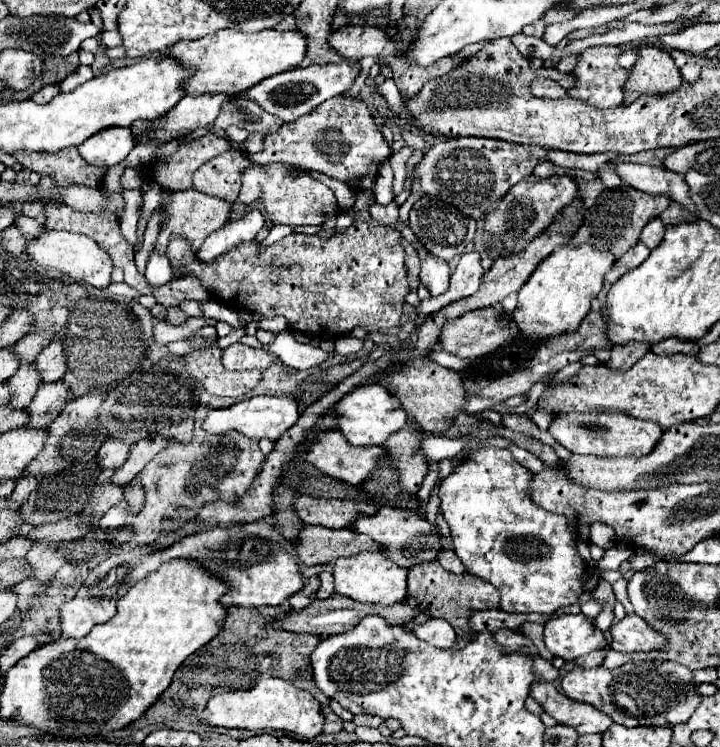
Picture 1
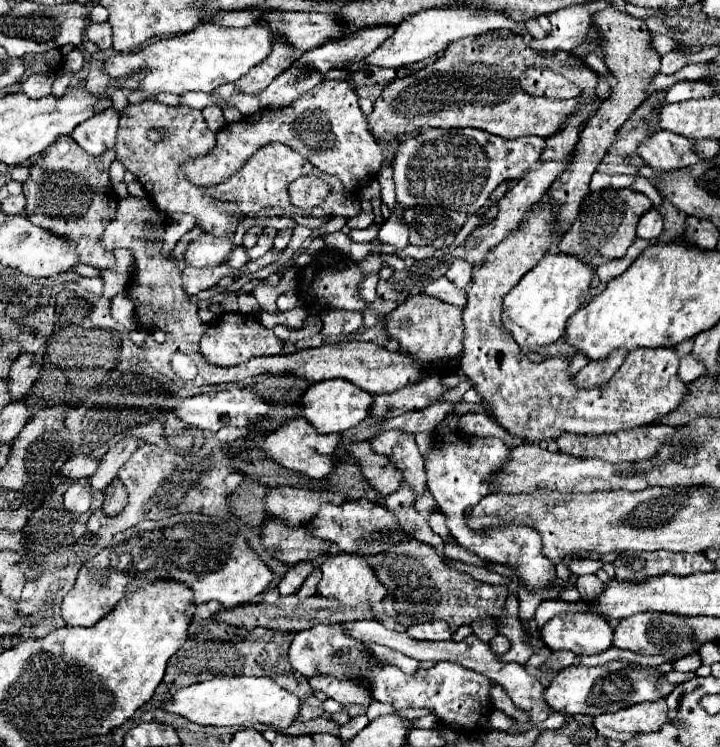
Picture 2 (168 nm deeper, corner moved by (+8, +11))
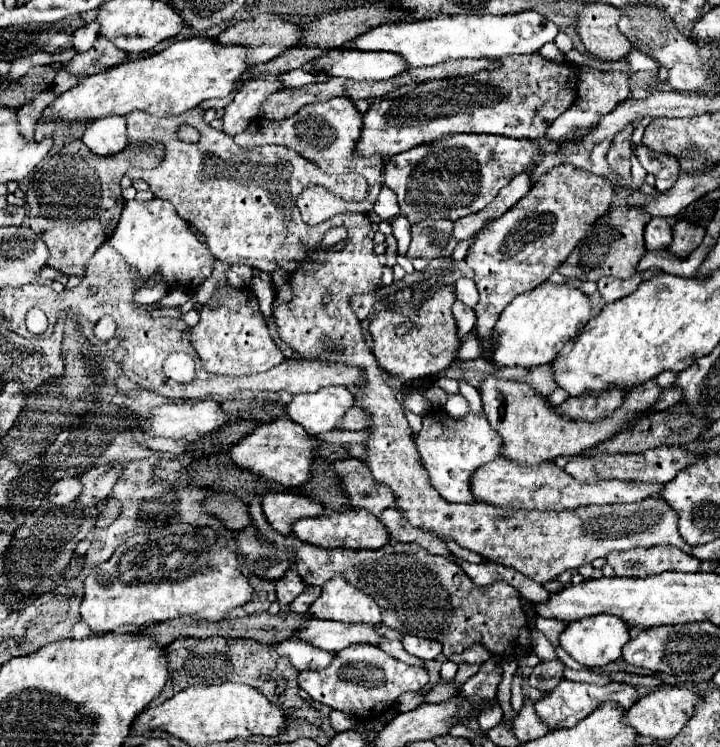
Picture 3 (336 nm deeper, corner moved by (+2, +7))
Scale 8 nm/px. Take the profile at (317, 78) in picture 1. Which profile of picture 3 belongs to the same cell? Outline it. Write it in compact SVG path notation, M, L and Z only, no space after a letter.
M524 10L518 14L504 14L504 16L440 14L430 20L418 20L418 22L404 20L396 24L382 24L370 28L368 32L350 40L348 48L362 52L370 50L396 52L408 60L408 68L416 68L416 66L434 66L448 58L504 58L508 54L532 54L538 52L546 42L552 42L556 34L558 26L546 20L536 10Z

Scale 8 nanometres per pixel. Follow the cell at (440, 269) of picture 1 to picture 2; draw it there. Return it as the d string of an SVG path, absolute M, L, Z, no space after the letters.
M440 278L440 280L434 280L430 282L430 286L426 286L424 294L430 294L430 296L436 296L452 306L462 306L466 304L466 292L464 290L458 290L452 282L448 282L446 278Z

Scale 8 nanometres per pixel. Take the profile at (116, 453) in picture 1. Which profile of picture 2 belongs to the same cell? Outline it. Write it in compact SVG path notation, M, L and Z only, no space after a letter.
M74 456L70 458L62 468L62 478L78 480L78 478L90 478L92 472L96 472L98 460L92 460L88 456Z

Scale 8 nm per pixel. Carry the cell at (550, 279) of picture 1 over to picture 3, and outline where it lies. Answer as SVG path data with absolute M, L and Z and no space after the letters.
M546 280L540 286L516 296L500 314L494 326L496 350L492 362L502 366L524 366L534 368L538 364L550 364L562 346L576 338L584 324L590 320L592 302L590 296L574 288L568 282Z

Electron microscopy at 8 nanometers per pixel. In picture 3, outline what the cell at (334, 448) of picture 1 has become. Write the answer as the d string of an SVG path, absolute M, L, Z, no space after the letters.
M280 418L274 422L262 424L252 434L248 434L244 440L240 440L236 446L232 446L230 458L240 468L248 468L254 474L262 474L264 478L274 480L282 486L302 486L310 480L310 468L316 458L318 444L320 440L306 434L300 424Z

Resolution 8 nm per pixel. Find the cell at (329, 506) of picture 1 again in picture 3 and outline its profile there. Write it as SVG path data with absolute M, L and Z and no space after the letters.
M268 492L264 496L262 508L268 524L284 536L292 534L292 526L296 520L314 518L324 514L326 510L322 504L314 502L312 498L292 492Z

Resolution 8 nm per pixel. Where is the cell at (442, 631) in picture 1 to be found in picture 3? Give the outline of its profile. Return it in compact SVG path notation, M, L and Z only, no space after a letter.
M404 636L402 638L402 644L406 648L408 654L414 654L422 660L432 660L432 658L438 658L440 652L442 652L442 644L438 640L430 640L430 638L420 638L420 636Z

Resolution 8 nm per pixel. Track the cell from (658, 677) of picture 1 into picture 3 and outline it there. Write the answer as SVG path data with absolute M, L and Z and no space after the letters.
M562 680L550 694L546 694L542 700L536 702L536 712L538 716L550 726L550 728L570 728L578 724L582 718L592 714L596 708L600 708L604 702L616 702L622 710L628 710L636 704L640 698L640 692L624 682L610 682L606 686L596 686L596 684L586 684L586 682L572 682L572 680Z

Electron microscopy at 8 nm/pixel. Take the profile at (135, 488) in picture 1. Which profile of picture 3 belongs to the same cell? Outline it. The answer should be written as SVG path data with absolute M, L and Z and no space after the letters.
M112 496L108 500L104 500L104 502L100 502L98 504L98 520L96 520L96 526L100 526L100 528L110 526L120 516L120 510L122 510L120 500L116 500Z

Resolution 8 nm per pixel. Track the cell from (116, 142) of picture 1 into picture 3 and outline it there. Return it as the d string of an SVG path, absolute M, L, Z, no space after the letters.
M124 116L98 118L86 126L82 142L98 156L116 154L128 146L124 122L126 122Z

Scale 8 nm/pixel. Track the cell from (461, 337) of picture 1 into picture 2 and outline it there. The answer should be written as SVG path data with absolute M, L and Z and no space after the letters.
M416 294L406 298L384 318L384 330L390 340L398 342L402 352L414 356L422 364L442 358L456 358L462 354L462 308L450 306L434 296Z

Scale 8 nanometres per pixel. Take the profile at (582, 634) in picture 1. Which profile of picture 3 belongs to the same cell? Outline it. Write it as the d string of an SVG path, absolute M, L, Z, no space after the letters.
M598 614L570 622L558 640L560 640L560 648L564 648L564 652L570 654L576 662L598 668L618 660L622 656L622 646L630 640L630 636L628 636L628 624L624 620L612 614Z

